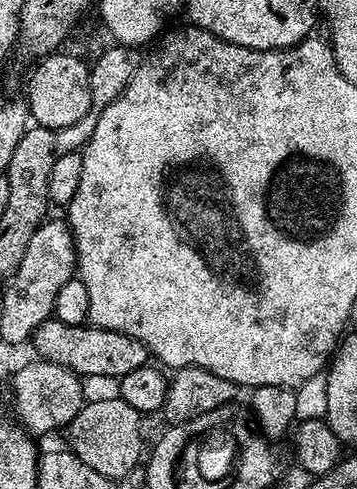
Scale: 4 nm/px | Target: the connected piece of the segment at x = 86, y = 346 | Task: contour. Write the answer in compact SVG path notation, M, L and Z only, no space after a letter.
M56 319L45 321L34 332L32 346L39 358L51 361L60 367L68 367L83 379L89 377L114 377L120 379L128 375L128 371L136 371L136 367L144 367L148 363L148 350L143 341L137 341L123 333L111 329L99 329L89 323L85 325L69 325Z

